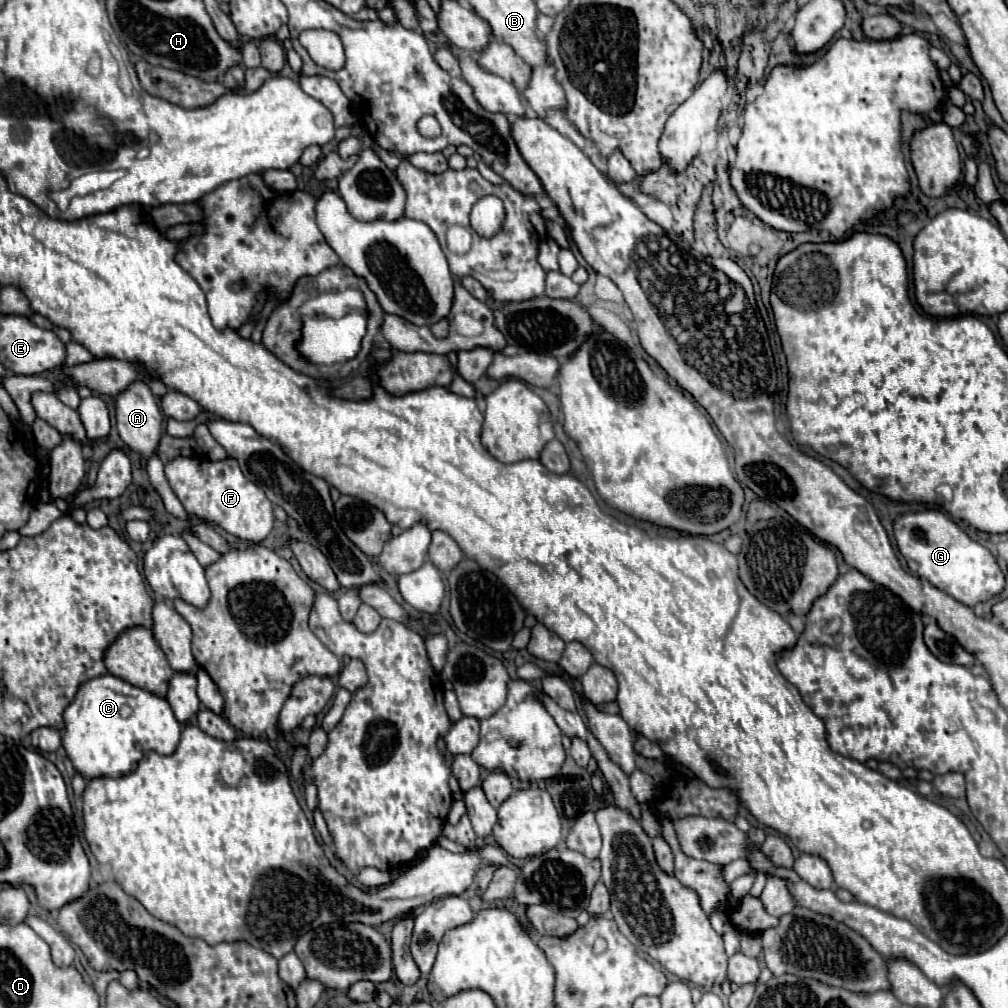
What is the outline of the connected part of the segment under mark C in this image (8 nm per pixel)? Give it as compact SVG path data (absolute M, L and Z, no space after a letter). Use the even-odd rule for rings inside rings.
M103 674L81 684L63 718L63 748L75 770L85 778L97 778L99 774L119 778L129 774L147 750L173 754L181 734L181 724L165 698L131 686L113 674Z

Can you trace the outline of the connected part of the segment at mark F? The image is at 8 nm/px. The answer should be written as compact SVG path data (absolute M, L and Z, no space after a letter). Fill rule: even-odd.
M179 458L171 460L165 466L165 476L169 486L185 506L189 514L195 514L211 524L221 526L229 534L249 540L261 542L267 538L275 524L273 504L267 500L265 492L247 480L235 458L225 460L209 460L209 458Z

